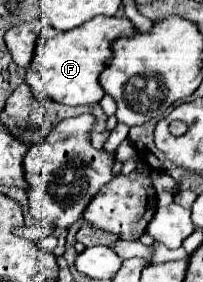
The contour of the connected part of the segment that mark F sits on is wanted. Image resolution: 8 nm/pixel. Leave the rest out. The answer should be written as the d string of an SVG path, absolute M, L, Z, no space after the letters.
M94 17L84 25L70 29L68 33L56 33L52 39L44 39L38 43L32 63L26 69L24 83L28 83L38 99L50 99L62 105L92 105L104 97L100 89L98 75L108 61L110 45L118 37L130 37L134 33L134 25L128 19L118 17Z

